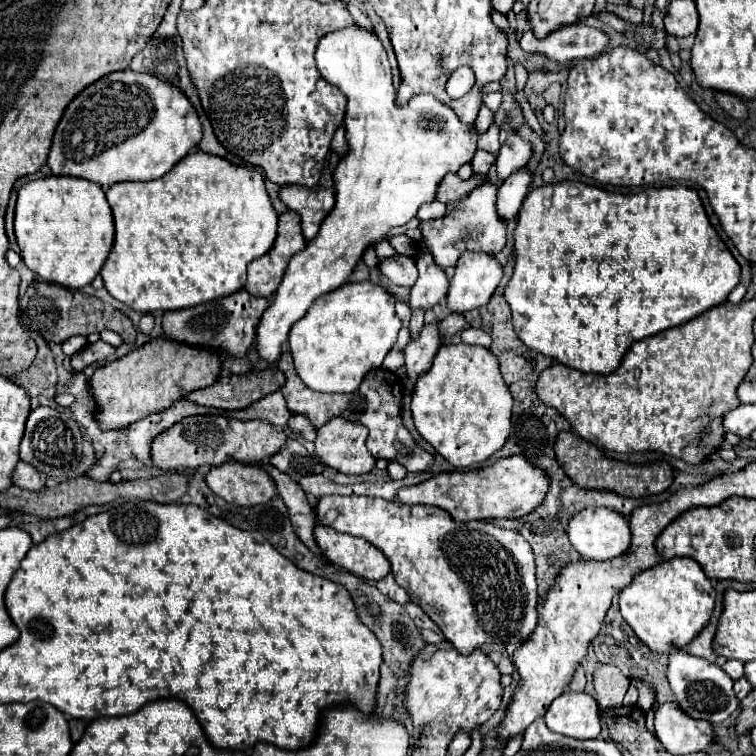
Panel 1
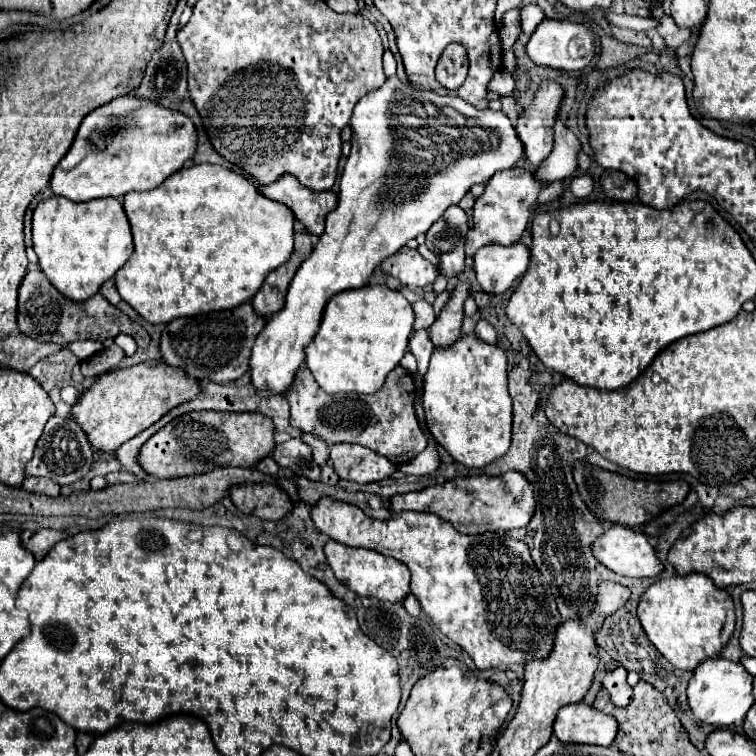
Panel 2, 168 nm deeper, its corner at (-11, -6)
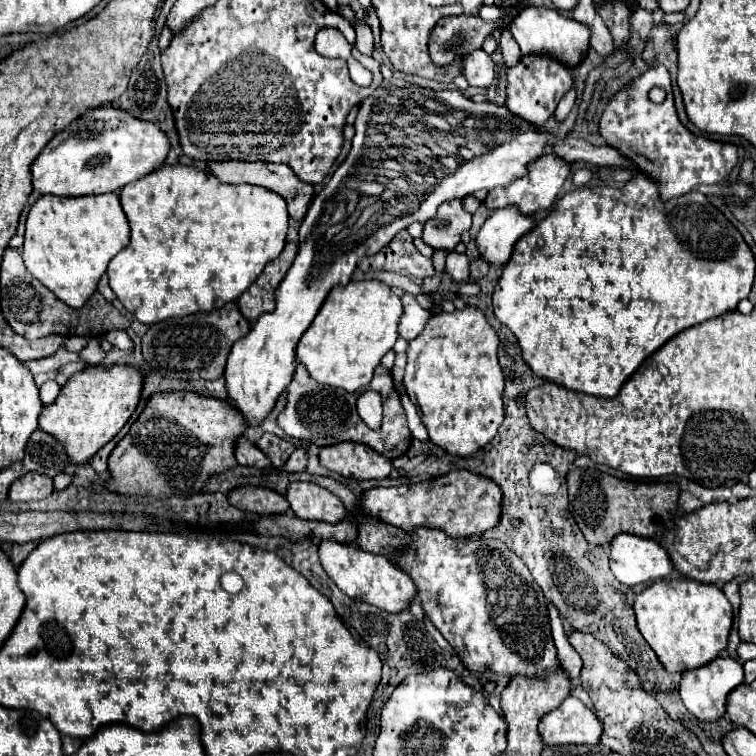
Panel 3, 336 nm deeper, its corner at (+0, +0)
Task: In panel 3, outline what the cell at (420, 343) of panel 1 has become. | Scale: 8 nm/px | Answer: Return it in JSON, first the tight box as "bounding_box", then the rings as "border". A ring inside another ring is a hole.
{"bounding_box":[447,251,469,281],"border":[[[451,251],[447,257],[447,273],[453,281],[467,281],[469,279],[469,257],[465,253]]]}

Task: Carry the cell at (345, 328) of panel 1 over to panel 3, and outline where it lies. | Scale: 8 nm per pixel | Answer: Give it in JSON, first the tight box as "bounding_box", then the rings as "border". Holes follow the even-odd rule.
{"bounding_box":[297,281,401,393],"border":[[[351,281],[345,287],[333,287],[317,317],[303,333],[297,345],[297,359],[309,369],[317,383],[341,387],[349,393],[367,387],[381,357],[395,345],[399,333],[401,299],[395,291],[377,281]]]}

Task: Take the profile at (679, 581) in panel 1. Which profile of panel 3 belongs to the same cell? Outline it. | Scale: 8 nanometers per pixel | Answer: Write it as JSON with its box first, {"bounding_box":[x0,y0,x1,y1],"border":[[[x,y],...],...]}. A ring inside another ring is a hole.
{"bounding_box":[635,579,733,673],"border":[[[665,579],[647,587],[635,599],[637,625],[669,673],[685,673],[717,659],[729,639],[733,609],[721,589],[693,579]]]}

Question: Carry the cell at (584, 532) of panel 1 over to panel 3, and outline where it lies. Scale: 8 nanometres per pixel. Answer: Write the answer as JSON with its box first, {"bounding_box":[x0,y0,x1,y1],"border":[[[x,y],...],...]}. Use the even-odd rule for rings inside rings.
{"bounding_box":[609,533,673,587],"border":[[[621,533],[611,541],[609,553],[615,577],[627,587],[665,579],[673,571],[669,553],[653,539]]]}

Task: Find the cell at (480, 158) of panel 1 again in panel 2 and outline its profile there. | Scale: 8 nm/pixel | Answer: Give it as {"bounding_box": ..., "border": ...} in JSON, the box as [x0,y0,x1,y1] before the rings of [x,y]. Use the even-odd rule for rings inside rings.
{"bounding_box":[466,169,564,257],"border":[[[506,169],[496,171],[492,179],[486,183],[486,191],[476,199],[472,209],[472,227],[466,233],[466,257],[472,257],[480,247],[490,243],[500,245],[512,245],[518,243],[522,231],[526,229],[530,215],[534,211],[534,205],[554,201],[562,195],[564,185],[560,181],[556,183],[536,183],[532,179],[532,171],[526,169]]]}

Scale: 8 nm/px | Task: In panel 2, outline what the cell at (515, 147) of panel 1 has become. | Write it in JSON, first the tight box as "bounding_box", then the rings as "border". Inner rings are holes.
{"bounding_box":[516,81,564,165],"border":[[[544,81],[536,99],[518,119],[516,131],[524,145],[524,157],[532,165],[540,165],[554,147],[554,121],[562,103],[564,91],[554,81]]]}

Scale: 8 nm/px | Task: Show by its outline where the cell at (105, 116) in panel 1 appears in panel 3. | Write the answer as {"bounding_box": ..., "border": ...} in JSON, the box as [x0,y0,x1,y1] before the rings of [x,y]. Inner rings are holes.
{"bounding_box":[31,105,169,197],"border":[[[111,105],[97,107],[73,121],[65,131],[57,133],[37,155],[31,165],[33,189],[41,195],[57,197],[113,193],[161,167],[167,153],[169,139],[157,125],[137,121]]]}

